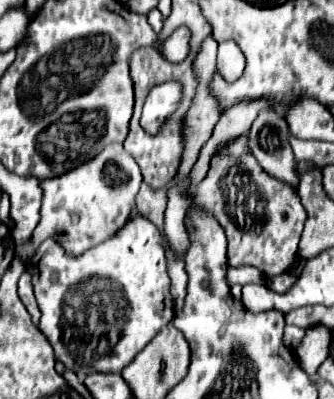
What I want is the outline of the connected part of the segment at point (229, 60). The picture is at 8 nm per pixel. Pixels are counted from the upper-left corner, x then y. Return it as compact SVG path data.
M225 41L219 43L219 57L217 57L217 65L221 69L221 75L225 77L225 81L237 81L243 71L245 71L245 55L243 51L237 47L235 41Z

